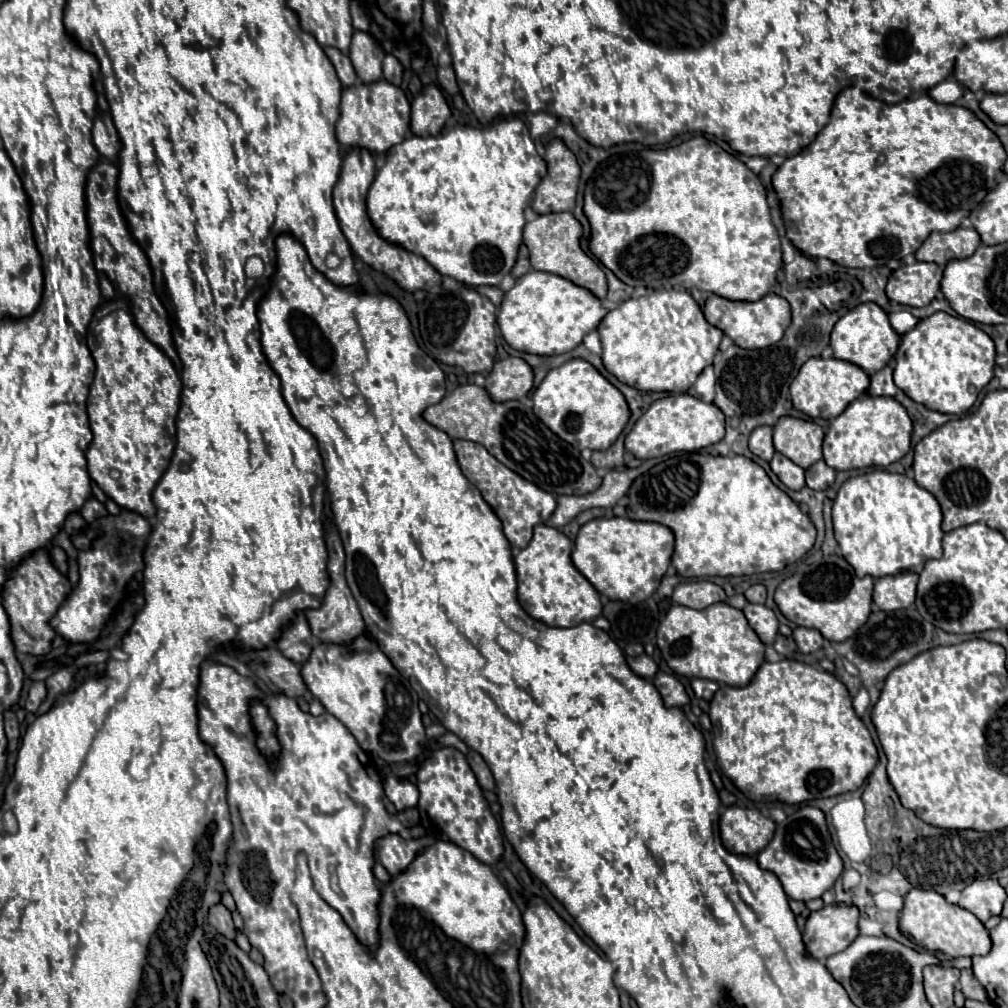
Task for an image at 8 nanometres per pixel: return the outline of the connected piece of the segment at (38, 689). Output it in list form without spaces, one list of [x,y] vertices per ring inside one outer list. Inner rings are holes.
[[[43,682],[31,686],[29,688],[29,694],[27,694],[27,700],[25,700],[25,708],[29,712],[37,712],[37,708],[45,700],[45,696],[47,696],[47,690],[45,690],[45,684]]]

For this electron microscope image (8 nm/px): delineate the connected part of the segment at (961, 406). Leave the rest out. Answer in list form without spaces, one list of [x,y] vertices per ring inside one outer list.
[[[935,312],[929,318],[919,320],[911,332],[901,336],[901,344],[895,354],[893,382],[913,402],[935,412],[961,416],[975,404],[977,392],[993,378],[993,368],[995,344],[983,330],[969,320],[947,312]]]

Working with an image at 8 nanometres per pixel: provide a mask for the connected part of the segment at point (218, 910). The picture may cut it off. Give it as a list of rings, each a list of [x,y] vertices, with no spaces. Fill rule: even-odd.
[[[213,904],[209,908],[209,924],[223,936],[229,936],[229,938],[235,938],[235,926],[233,926],[233,920],[231,920],[231,914],[229,910],[223,906],[223,904]]]

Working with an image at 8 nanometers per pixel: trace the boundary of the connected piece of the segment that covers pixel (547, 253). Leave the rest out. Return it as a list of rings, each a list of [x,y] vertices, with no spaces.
[[[559,212],[559,214],[537,216],[535,220],[527,222],[523,228],[523,242],[529,248],[529,260],[533,270],[551,272],[561,278],[567,278],[573,284],[587,288],[599,300],[603,300],[607,296],[607,280],[603,270],[595,264],[595,260],[591,260],[581,250],[581,244],[579,244],[581,234],[583,234],[583,228],[575,220],[575,216],[571,212]]]

